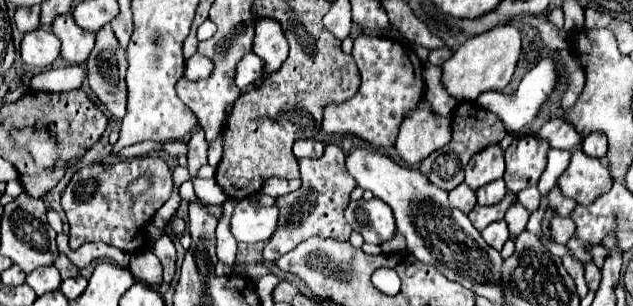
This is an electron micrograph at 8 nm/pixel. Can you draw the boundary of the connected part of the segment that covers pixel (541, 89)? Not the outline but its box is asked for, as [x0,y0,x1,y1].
[478,56,558,132]

